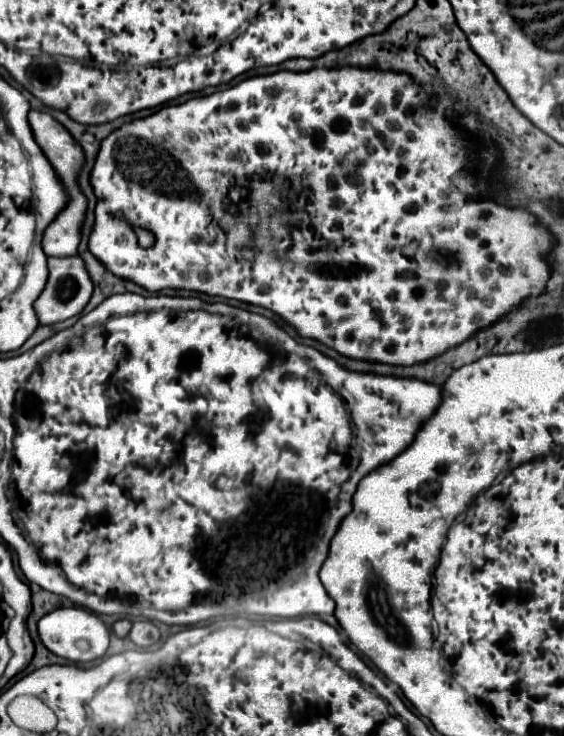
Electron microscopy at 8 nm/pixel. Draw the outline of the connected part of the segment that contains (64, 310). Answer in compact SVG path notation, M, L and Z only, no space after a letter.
M49 257L49 281L43 293L35 301L35 311L41 325L53 325L57 321L79 315L83 307L89 303L93 293L93 281L89 281L89 273L81 257Z

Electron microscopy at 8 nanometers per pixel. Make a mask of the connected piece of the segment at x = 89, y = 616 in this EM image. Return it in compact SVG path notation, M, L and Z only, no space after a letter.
M83 607L55 609L49 615L41 617L37 627L39 627L39 637L41 637L43 645L51 653L55 653L57 657L63 657L63 659L73 661L73 663L89 663L89 661L101 659L109 647L107 627L103 625L103 621L95 613L91 613Z

